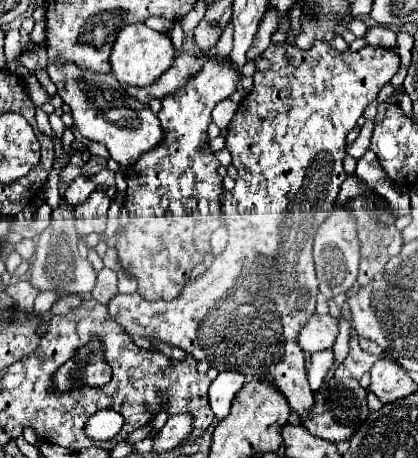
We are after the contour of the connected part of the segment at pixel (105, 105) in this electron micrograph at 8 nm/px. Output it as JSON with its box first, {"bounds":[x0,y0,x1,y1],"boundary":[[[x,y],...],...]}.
{"bounds":[48,61,162,169],"boundary":[[[48,61],[48,75],[58,87],[58,95],[70,105],[76,129],[82,137],[106,145],[110,157],[120,163],[120,169],[128,169],[134,161],[138,161],[138,157],[142,157],[142,153],[148,153],[154,145],[158,145],[158,141],[162,141],[162,125],[158,117],[148,105],[130,97],[112,71],[102,75],[80,71],[76,65],[58,65],[58,61]]]}

